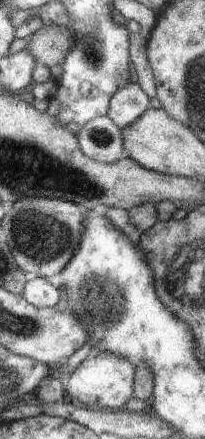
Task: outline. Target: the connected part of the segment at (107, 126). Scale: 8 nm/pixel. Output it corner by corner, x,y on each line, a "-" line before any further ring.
108,115
91,119
75,136
80,149
92,159
112,163
126,157
121,127

